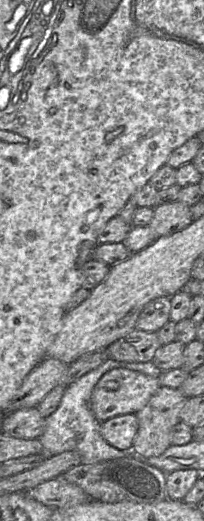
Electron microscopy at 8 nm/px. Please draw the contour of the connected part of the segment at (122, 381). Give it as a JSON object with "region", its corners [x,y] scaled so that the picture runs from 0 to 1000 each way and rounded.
{"region":[[[559,706],[520,714],[456,745],[441,781],[490,810],[578,797],[662,795],[784,743],[775,724]]]}

